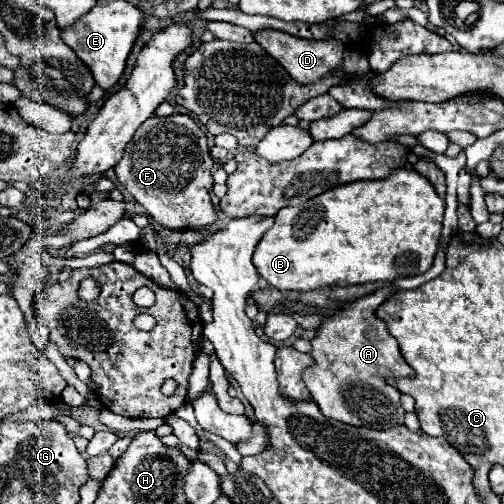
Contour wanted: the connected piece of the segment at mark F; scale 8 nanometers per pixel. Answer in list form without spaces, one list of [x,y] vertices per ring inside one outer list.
[[[188,114],[152,116],[128,142],[122,160],[114,166],[118,182],[136,202],[160,224],[168,228],[208,226],[216,220],[210,200],[214,160],[208,150],[208,136]]]

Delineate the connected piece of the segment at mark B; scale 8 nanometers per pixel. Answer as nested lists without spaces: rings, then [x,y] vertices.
[[[396,170],[396,174],[392,178],[388,178],[388,182],[352,182],[348,186],[338,186],[336,190],[328,190],[300,206],[286,206],[284,210],[280,210],[274,218],[274,226],[268,230],[268,234],[264,234],[264,238],[258,242],[256,250],[254,250],[254,266],[260,274],[260,278],[264,278],[270,286],[274,286],[276,290],[300,290],[300,292],[308,292],[308,290],[316,290],[316,288],[324,288],[324,286],[350,286],[350,284],[366,284],[366,282],[392,282],[396,278],[406,278],[406,276],[418,276],[424,274],[430,266],[432,260],[436,256],[438,250],[438,238],[440,238],[440,228],[442,228],[442,216],[444,216],[444,200],[436,194],[434,186],[420,174],[416,174],[414,170]]]

